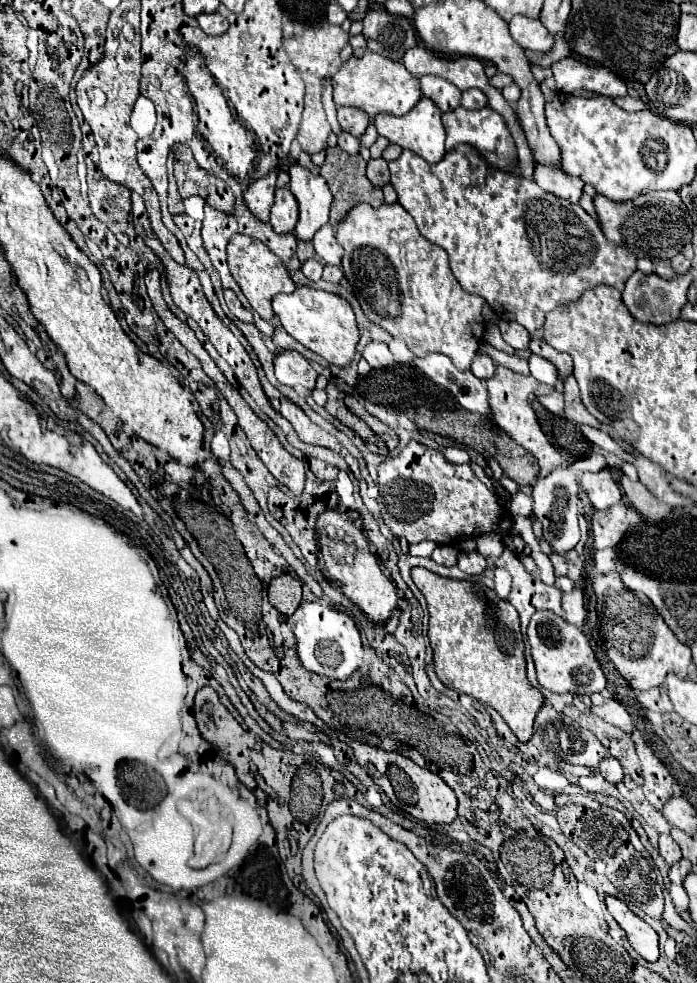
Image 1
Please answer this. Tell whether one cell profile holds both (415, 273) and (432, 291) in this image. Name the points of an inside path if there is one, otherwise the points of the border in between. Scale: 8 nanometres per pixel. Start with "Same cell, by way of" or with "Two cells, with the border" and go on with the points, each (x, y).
Same cell, by way of (423, 280)

